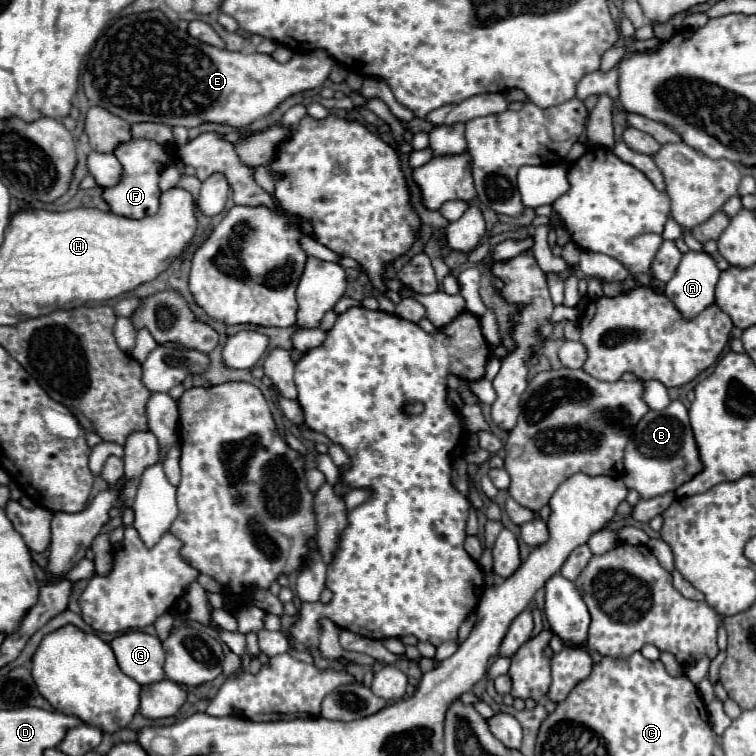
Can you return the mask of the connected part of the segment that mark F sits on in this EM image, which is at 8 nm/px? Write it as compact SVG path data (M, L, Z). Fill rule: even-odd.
M126 141L114 149L114 155L122 165L122 177L114 187L102 189L102 199L108 203L110 211L120 217L132 219L156 213L156 209L160 207L160 193L162 193L160 177L166 167L172 167L176 163L178 159L176 151L172 149L172 153L168 153L168 149L164 149L164 145L156 145L156 141Z

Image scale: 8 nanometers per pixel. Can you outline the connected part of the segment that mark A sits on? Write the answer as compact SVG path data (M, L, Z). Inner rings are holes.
M688 251L682 255L674 277L666 283L664 293L674 301L676 309L692 319L714 303L720 269L708 253Z

